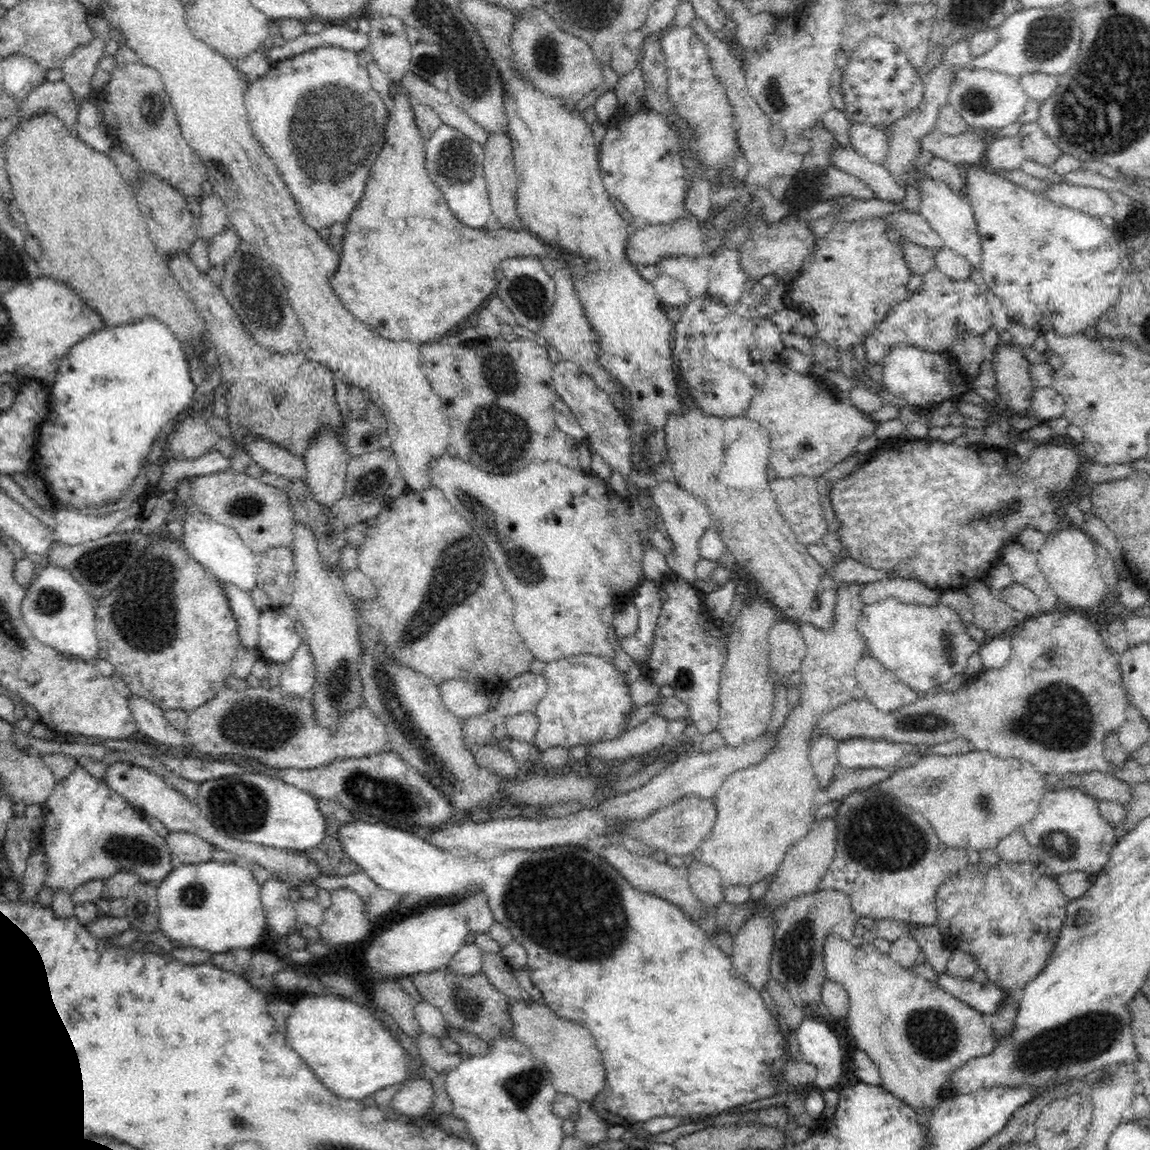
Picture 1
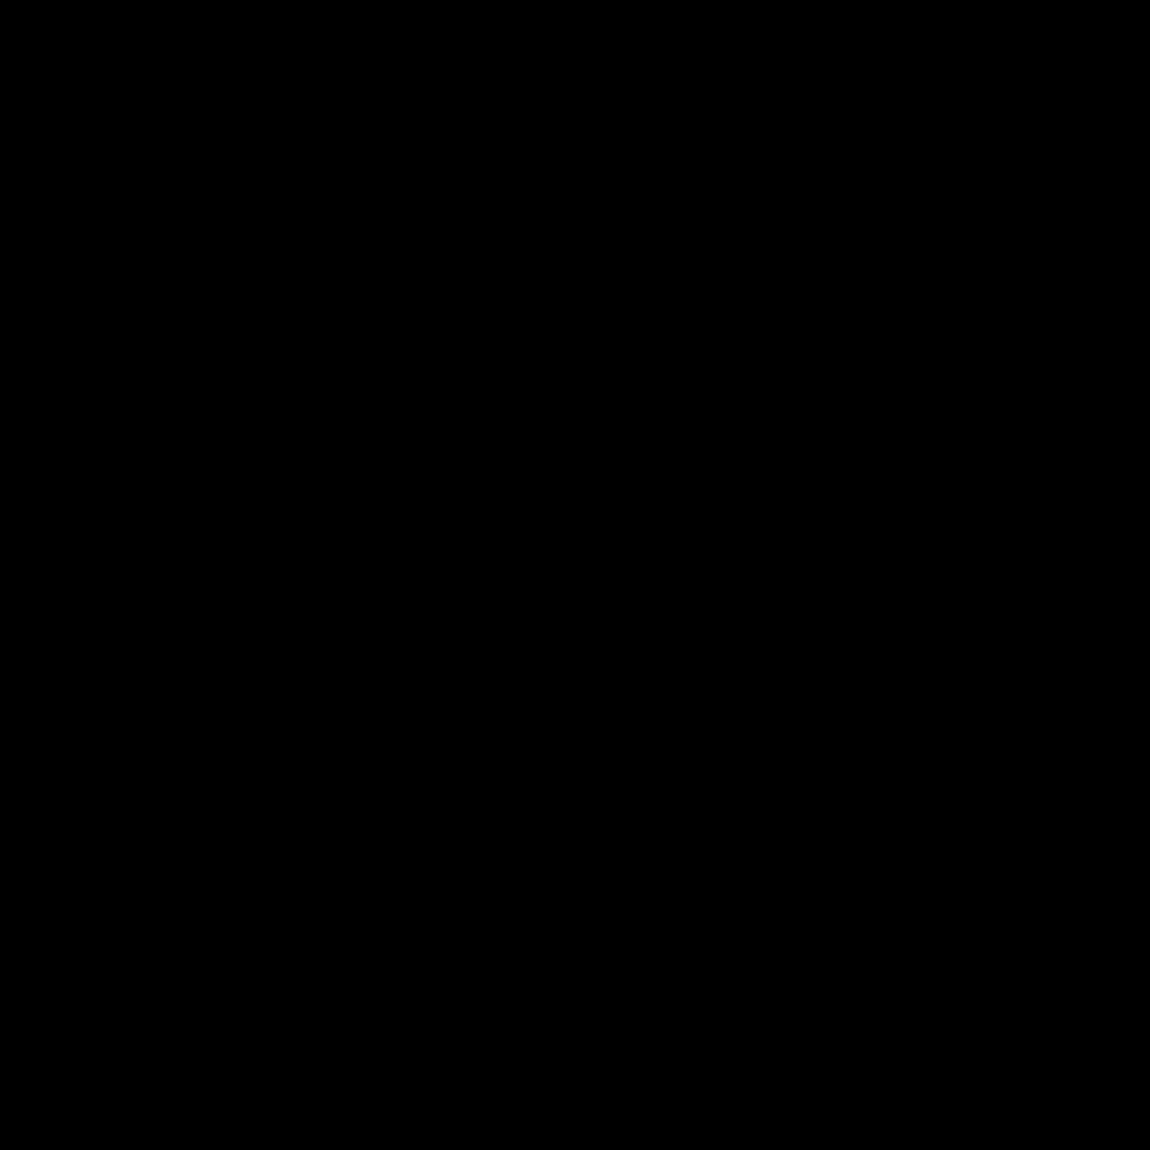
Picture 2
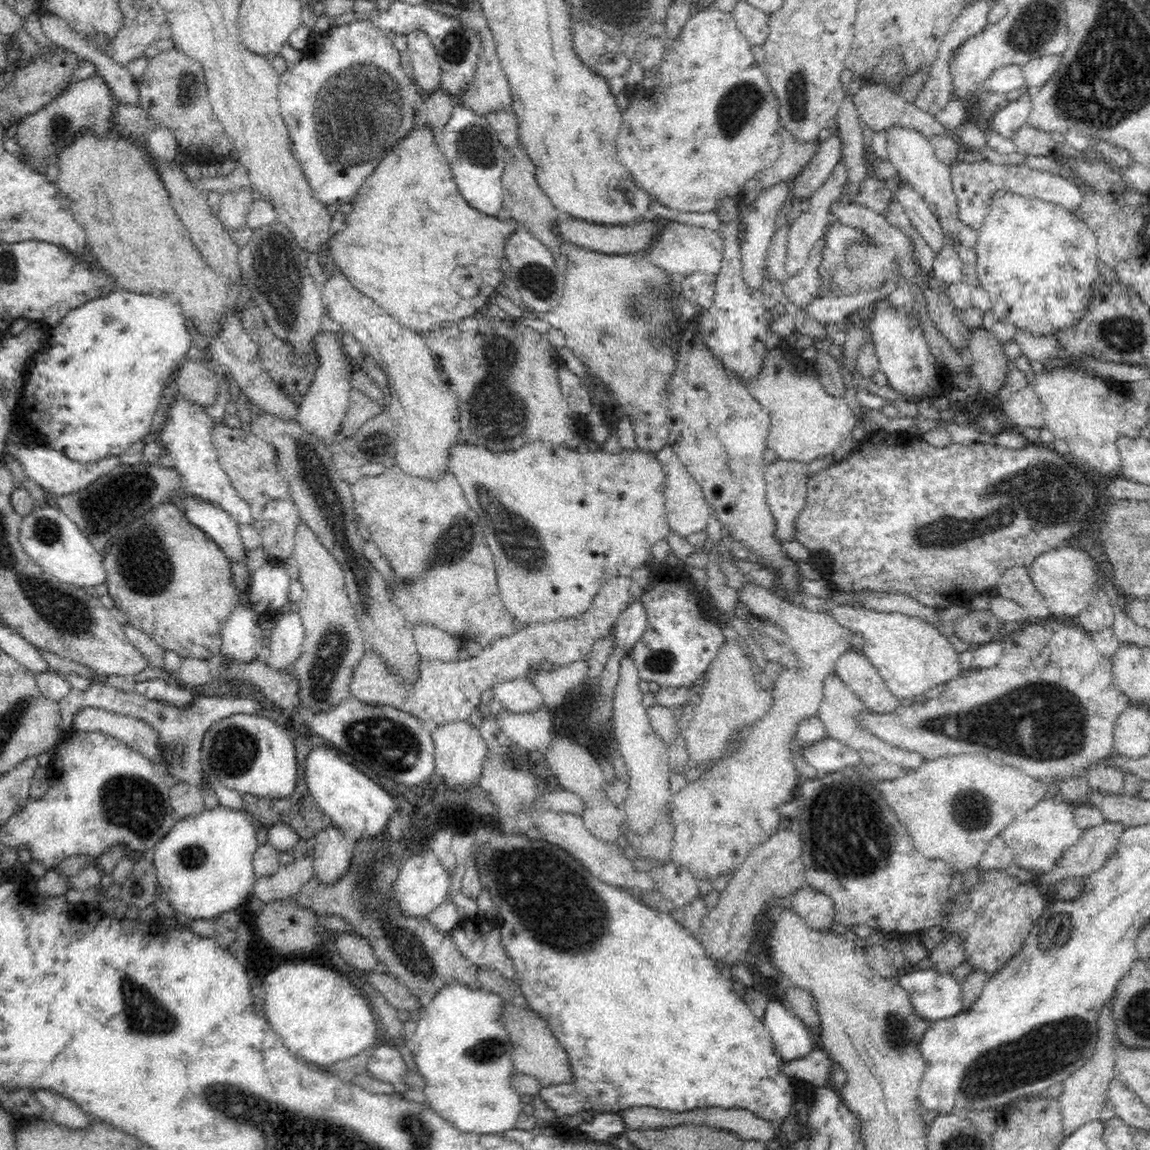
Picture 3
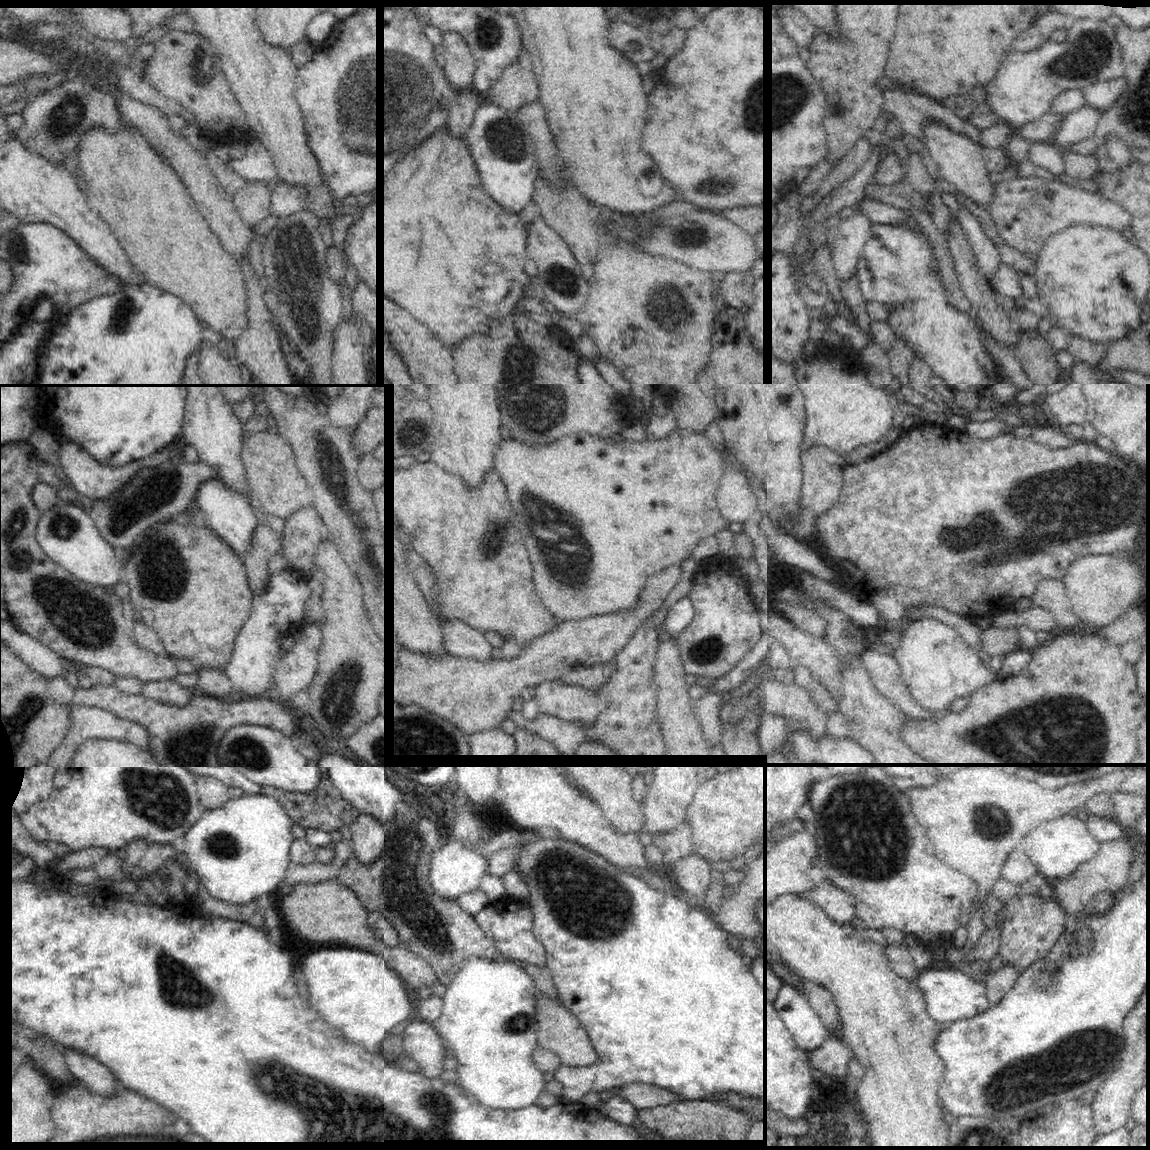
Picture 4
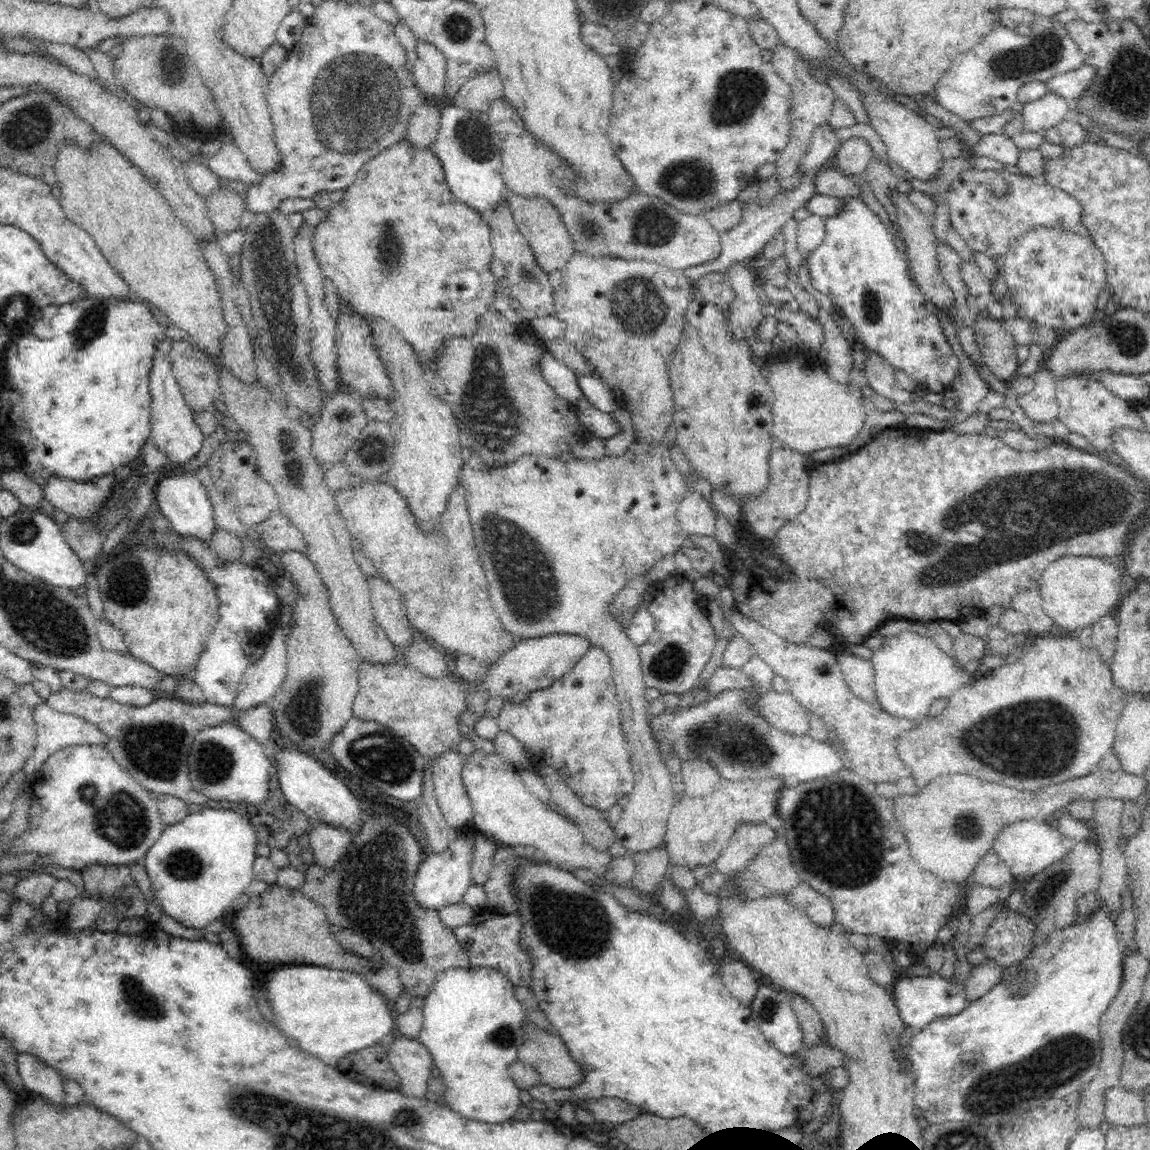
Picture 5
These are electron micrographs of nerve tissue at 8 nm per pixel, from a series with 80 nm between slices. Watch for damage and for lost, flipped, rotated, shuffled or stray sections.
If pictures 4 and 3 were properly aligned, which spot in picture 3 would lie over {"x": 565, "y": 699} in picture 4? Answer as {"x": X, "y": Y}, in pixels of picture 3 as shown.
{"x": 525, "y": 701}

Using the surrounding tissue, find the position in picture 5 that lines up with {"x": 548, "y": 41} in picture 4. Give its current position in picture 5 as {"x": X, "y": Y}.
{"x": 514, "y": 38}

